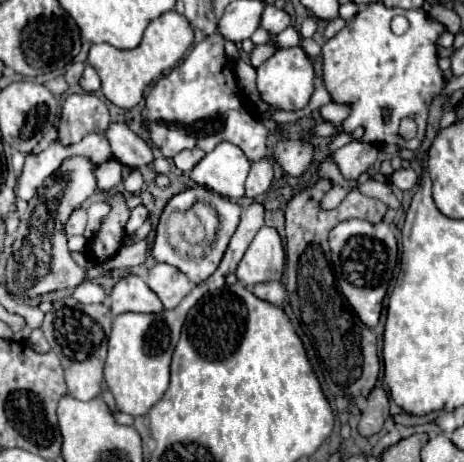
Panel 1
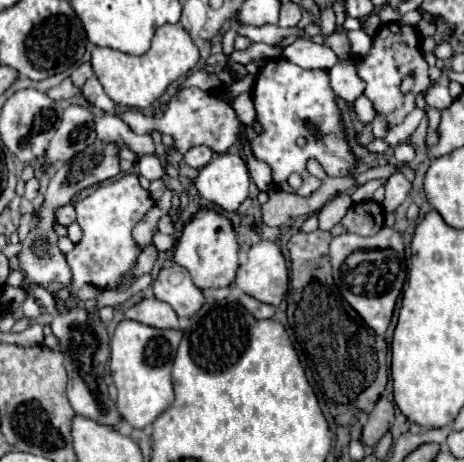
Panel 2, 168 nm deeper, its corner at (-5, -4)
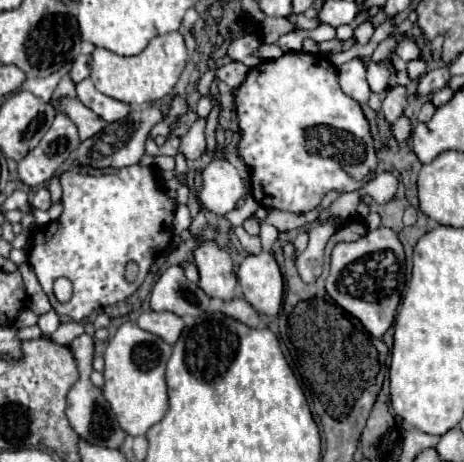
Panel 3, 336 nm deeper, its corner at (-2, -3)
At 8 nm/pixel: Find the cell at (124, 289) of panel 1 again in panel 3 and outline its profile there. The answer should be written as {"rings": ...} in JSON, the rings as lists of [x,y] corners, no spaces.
{"rings":[[[155,310],[143,312],[137,318],[137,324],[141,328],[145,328],[147,332],[153,332],[153,334],[161,336],[169,344],[175,344],[177,336],[185,328],[185,322],[177,314],[173,314],[173,312],[155,312]]]}

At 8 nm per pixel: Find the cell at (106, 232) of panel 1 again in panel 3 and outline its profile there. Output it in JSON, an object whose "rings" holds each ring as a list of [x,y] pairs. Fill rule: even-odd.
{"rings":[[[129,166],[129,168],[121,168],[115,174],[101,174],[101,176],[65,172],[61,174],[61,188],[63,188],[63,212],[49,226],[45,228],[37,226],[31,232],[29,264],[37,274],[41,288],[49,296],[53,310],[73,318],[75,322],[81,322],[93,310],[103,308],[107,304],[117,304],[127,296],[131,296],[141,286],[155,256],[159,256],[171,244],[175,202],[167,196],[165,188],[157,180],[157,172],[151,166],[147,168]],[[127,262],[139,264],[139,274],[135,282],[125,280]],[[59,276],[69,278],[73,284],[73,296],[69,302],[59,302],[53,294],[53,282]]]}

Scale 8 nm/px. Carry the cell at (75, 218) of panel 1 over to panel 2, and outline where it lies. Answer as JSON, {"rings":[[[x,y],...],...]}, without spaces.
{"rings":[[[64,205],[64,207],[58,207],[56,211],[54,211],[54,215],[56,215],[56,221],[60,223],[60,225],[70,225],[74,219],[76,219],[76,213],[74,213],[74,207],[72,205]]]}

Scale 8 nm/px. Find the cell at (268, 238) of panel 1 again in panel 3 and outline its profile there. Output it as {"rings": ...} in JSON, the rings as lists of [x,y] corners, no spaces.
{"rings":[[[271,252],[249,254],[237,272],[245,300],[261,314],[275,316],[283,302],[283,278]]]}

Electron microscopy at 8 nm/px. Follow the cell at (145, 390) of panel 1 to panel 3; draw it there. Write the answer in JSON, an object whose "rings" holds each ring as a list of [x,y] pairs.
{"rings":[[[123,322],[107,344],[103,394],[111,404],[121,428],[129,436],[143,436],[167,412],[165,366],[171,350],[171,344],[151,332],[141,330],[135,322]]]}

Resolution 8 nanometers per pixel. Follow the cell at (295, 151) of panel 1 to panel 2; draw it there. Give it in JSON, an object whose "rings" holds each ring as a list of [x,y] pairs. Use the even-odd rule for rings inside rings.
{"rings":[[[268,59],[256,75],[252,101],[262,133],[250,141],[250,149],[258,161],[264,161],[270,167],[272,183],[278,189],[300,197],[312,195],[322,181],[308,173],[308,159],[316,159],[328,177],[350,175],[350,169],[356,165],[356,155],[346,139],[342,113],[336,105],[336,93],[330,87],[326,71],[302,69],[288,59]],[[294,171],[302,177],[298,189],[288,185],[288,175]]]}

